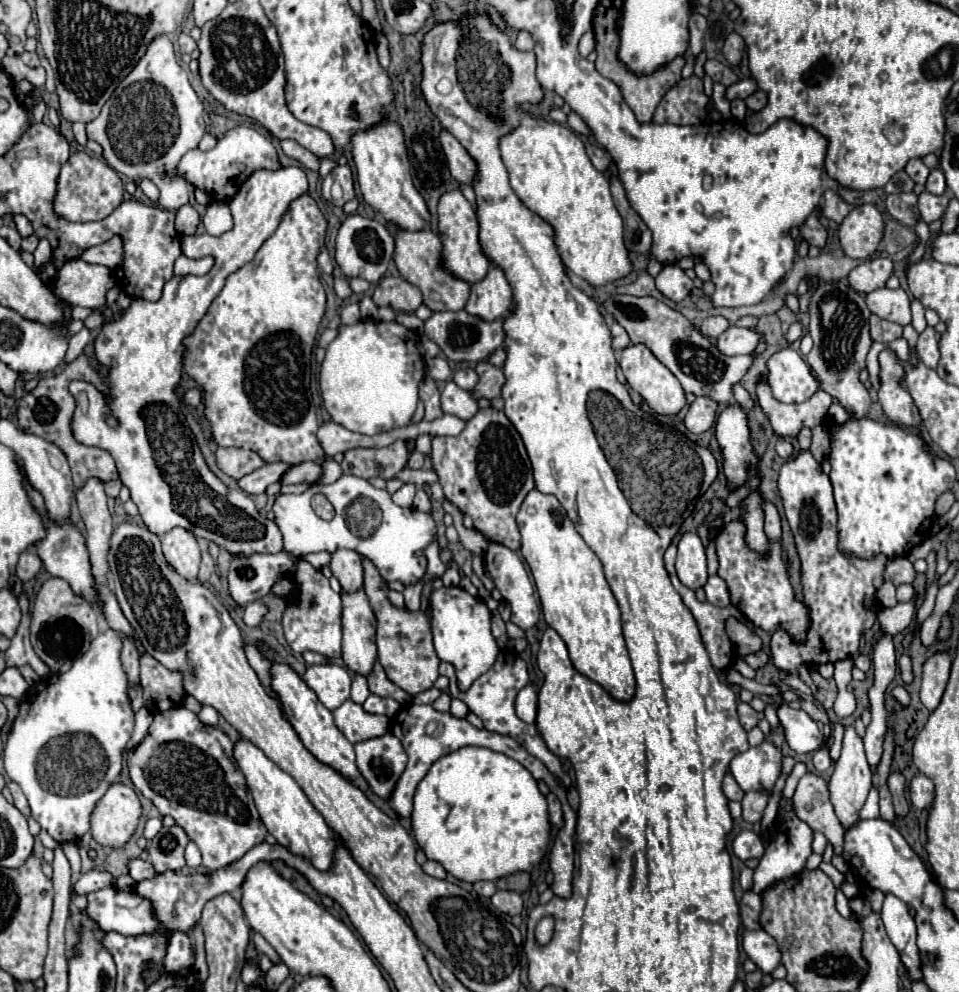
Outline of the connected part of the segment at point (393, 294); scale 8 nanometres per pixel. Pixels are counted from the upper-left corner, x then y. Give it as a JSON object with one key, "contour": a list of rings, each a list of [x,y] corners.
{"contour":[[[388,276],[380,280],[372,298],[376,306],[390,306],[394,312],[414,312],[422,304],[420,288],[400,276]]]}

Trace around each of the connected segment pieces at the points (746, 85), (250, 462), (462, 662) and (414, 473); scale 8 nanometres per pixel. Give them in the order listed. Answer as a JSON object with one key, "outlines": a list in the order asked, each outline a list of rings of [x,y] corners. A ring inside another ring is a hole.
{"outlines":[[[[752,78],[740,80],[740,82],[736,82],[736,84],[732,84],[732,86],[726,88],[726,100],[736,100],[736,98],[744,100],[750,94],[754,94],[756,90],[758,90],[758,86],[756,86],[756,82]]],[[[218,448],[216,462],[218,468],[234,480],[240,480],[244,474],[250,474],[264,464],[264,460],[256,452],[244,448]]],[[[440,588],[430,594],[430,612],[432,612],[432,634],[434,648],[440,660],[454,664],[458,686],[466,690],[484,670],[490,670],[498,656],[498,644],[490,632],[490,610],[480,600],[470,596],[464,588]]],[[[404,468],[396,478],[404,480],[404,482],[412,482],[412,484],[416,484],[418,488],[422,488],[422,486],[430,486],[430,484],[438,482],[438,474],[436,474],[432,468],[430,468],[430,470],[424,470],[424,468],[420,468],[420,470]]]]}

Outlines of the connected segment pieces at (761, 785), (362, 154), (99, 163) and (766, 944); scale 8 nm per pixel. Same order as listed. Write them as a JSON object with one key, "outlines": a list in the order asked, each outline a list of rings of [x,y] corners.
{"outlines":[[[[762,742],[730,762],[730,772],[744,792],[748,790],[768,790],[772,794],[778,776],[782,774],[782,750],[772,742]]],[[[384,120],[372,130],[352,136],[352,158],[356,164],[358,184],[366,204],[380,212],[386,224],[394,224],[400,230],[418,232],[430,228],[430,212],[422,194],[414,188],[410,176],[410,160],[404,148],[404,136],[396,122]]],[[[74,152],[62,166],[58,178],[58,194],[54,202],[54,210],[60,216],[68,218],[70,222],[104,220],[122,202],[124,202],[124,184],[120,176],[104,160],[92,158],[86,152]]],[[[746,930],[744,932],[744,940],[742,940],[742,946],[746,950],[746,954],[750,956],[750,960],[764,972],[764,974],[770,974],[774,972],[778,966],[780,966],[780,960],[782,960],[782,954],[778,950],[778,944],[776,940],[766,934],[764,930]]]]}

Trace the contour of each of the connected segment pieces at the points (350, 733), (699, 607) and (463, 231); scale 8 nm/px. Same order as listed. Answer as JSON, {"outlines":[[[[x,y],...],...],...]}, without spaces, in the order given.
{"outlines":[[[[346,700],[340,708],[334,712],[334,722],[338,730],[352,742],[362,742],[370,738],[384,736],[390,730],[390,720],[388,716],[378,716],[378,714],[368,714],[360,704]]],[[[670,544],[668,550],[664,552],[664,564],[666,564],[666,570],[670,574],[670,582],[676,588],[676,592],[682,596],[682,602],[686,604],[686,608],[694,614],[694,618],[698,622],[698,628],[700,628],[700,634],[702,634],[702,640],[704,640],[704,646],[710,654],[712,666],[718,668],[718,670],[726,670],[734,660],[734,652],[732,652],[734,648],[732,648],[732,642],[726,636],[724,622],[726,622],[728,616],[734,616],[734,618],[742,620],[742,614],[738,612],[736,606],[716,608],[708,602],[698,602],[694,592],[678,580],[676,570],[674,570],[674,558],[676,558],[676,546]]],[[[450,190],[448,194],[442,194],[438,202],[438,228],[440,228],[440,240],[444,244],[444,266],[458,278],[474,284],[482,280],[490,268],[488,256],[482,252],[480,240],[478,240],[478,218],[472,204],[464,198],[460,190]]]]}

